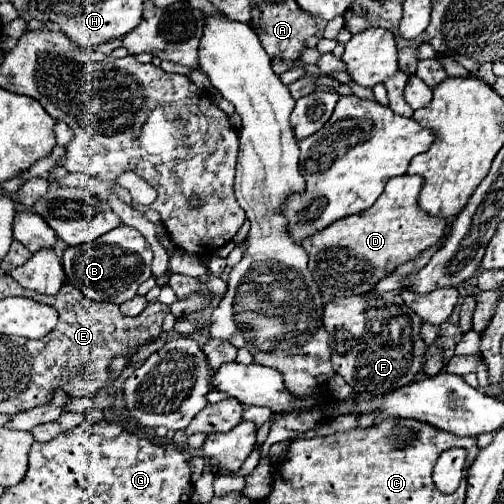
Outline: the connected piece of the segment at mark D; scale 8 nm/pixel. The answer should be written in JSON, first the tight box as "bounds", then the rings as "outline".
{"bounds":[301,175,447,297],"outline":[[[419,175],[393,177],[387,181],[385,191],[373,207],[351,217],[343,217],[323,231],[303,239],[301,245],[309,253],[309,271],[323,293],[331,297],[363,295],[399,265],[439,243],[447,221],[433,219],[417,207],[421,187],[423,179],[419,179]]]}

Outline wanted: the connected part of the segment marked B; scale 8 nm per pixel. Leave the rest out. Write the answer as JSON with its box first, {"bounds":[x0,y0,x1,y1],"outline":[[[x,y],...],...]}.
{"bounds":[63,223,153,305],"outline":[[[123,223],[101,235],[97,241],[69,247],[63,253],[63,269],[67,273],[67,281],[73,287],[79,287],[79,291],[83,291],[83,295],[89,299],[109,301],[115,305],[121,305],[137,295],[137,287],[151,277],[151,261],[153,251],[145,237],[137,229]]]}

